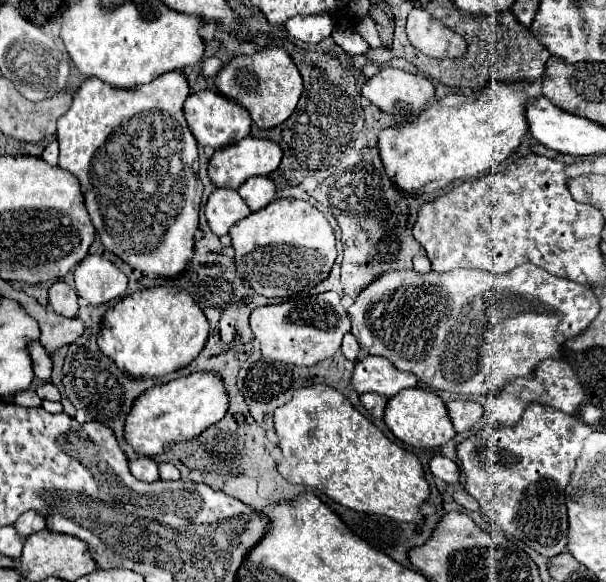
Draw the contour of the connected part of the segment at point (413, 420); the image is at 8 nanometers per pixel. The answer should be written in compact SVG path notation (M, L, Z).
M407 388L407 390L401 390L399 394L395 394L393 398L389 398L383 420L385 420L387 428L401 442L405 442L413 448L437 448L455 436L455 430L447 416L447 408L445 408L443 400L437 394L427 392L423 388Z

